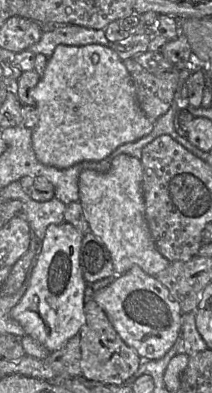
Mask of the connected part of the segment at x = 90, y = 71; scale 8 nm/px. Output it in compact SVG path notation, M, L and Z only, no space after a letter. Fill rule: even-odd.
M101 44L57 45L33 89L33 97L39 114L38 124L32 129L35 155L41 163L58 169L67 169L84 161L101 161L123 144L149 134L154 124L138 104L133 80L123 60L109 46Z

